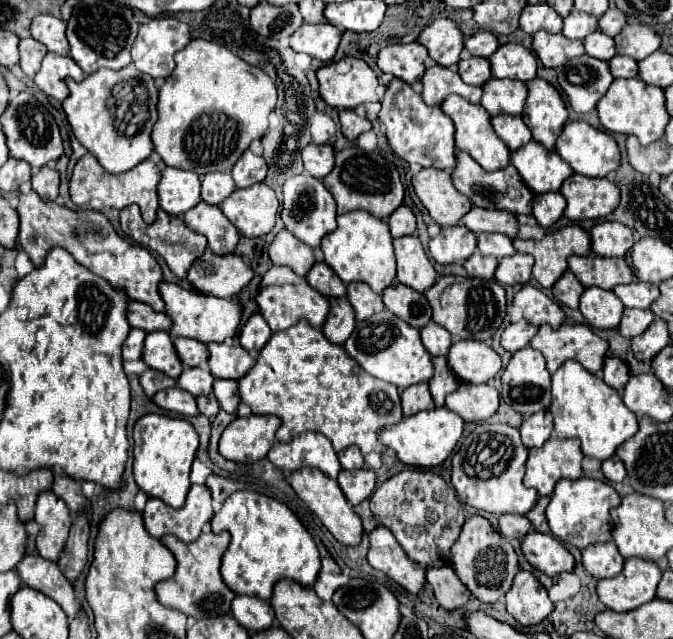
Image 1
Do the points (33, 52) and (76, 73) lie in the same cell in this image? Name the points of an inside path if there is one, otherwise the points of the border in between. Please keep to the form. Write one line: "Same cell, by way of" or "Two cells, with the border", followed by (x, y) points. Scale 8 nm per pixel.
Two cells, with the border (34, 77), (34, 75), (36, 75), (36, 73), (40, 70), (42, 59), (44, 59), (46, 53), (49, 52)

